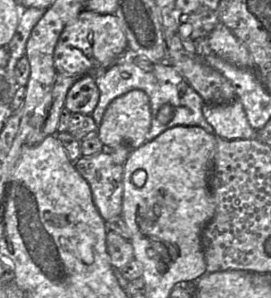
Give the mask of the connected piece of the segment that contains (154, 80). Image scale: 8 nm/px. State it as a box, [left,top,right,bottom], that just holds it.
[87,58,214,142]

